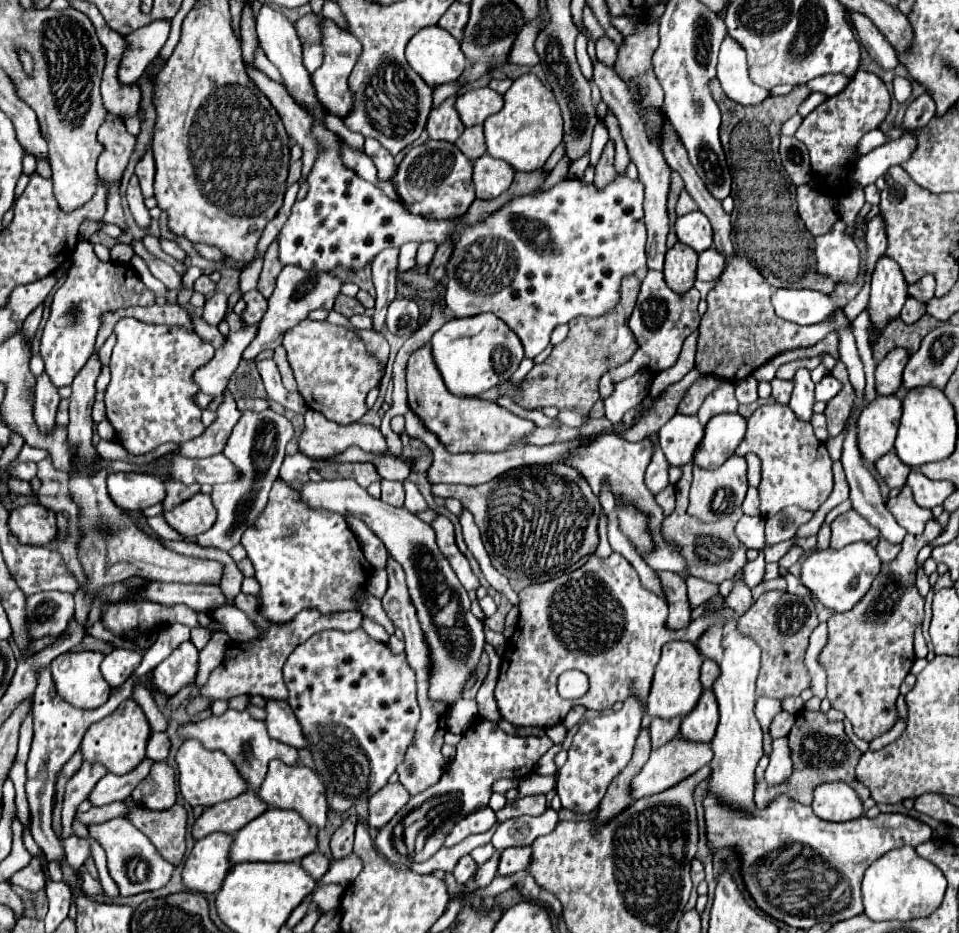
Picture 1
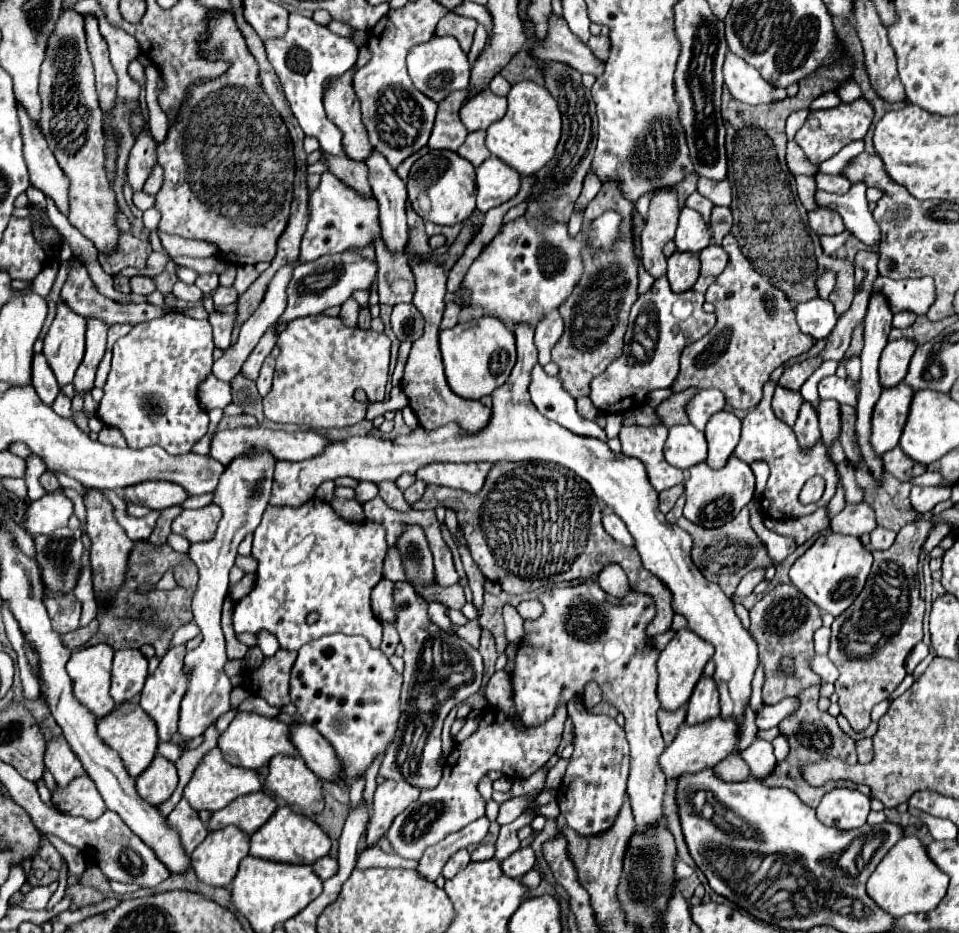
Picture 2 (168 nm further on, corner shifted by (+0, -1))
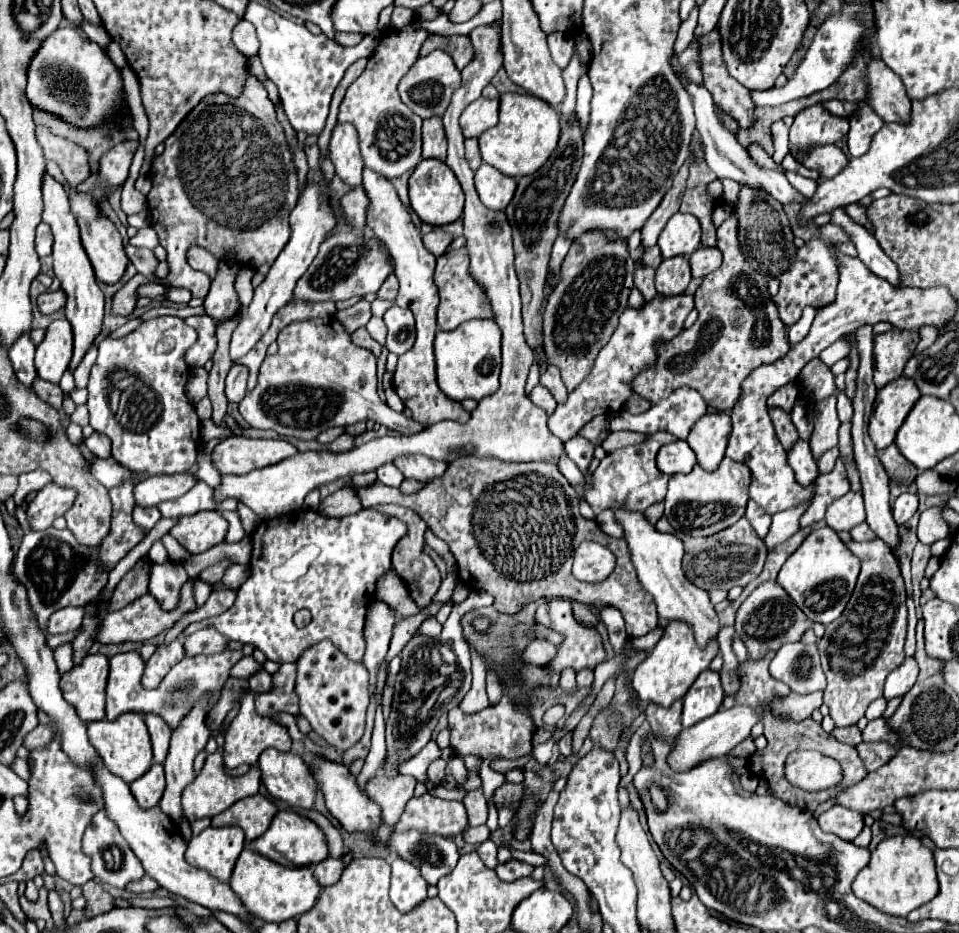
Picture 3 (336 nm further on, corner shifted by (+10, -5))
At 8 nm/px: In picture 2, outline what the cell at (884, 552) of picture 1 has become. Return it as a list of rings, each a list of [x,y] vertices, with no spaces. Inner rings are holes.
[[[877,526],[877,528],[871,532],[871,550],[879,550],[879,552],[881,552],[881,550],[891,548],[893,542],[895,542],[895,536],[897,536],[897,532]]]

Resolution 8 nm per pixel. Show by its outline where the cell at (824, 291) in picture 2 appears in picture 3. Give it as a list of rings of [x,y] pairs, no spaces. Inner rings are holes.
[[[813,236],[801,248],[797,248],[795,260],[779,276],[779,282],[781,282],[779,292],[775,296],[771,296],[771,300],[775,302],[775,306],[779,310],[779,318],[783,320],[785,326],[793,326],[801,318],[801,312],[805,306],[813,306],[813,308],[829,306],[835,300],[839,272],[837,272],[837,262],[831,256],[827,242],[823,238]]]

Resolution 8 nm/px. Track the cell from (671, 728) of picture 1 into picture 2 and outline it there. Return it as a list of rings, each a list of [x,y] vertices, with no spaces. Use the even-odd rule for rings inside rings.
[[[685,706],[675,710],[675,712],[667,712],[667,710],[659,710],[657,714],[659,718],[659,728],[663,732],[663,740],[665,744],[671,744],[675,734],[677,734],[677,728],[685,722]]]

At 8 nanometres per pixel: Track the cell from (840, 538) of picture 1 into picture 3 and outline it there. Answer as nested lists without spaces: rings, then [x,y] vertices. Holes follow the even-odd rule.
[[[847,492],[839,500],[835,500],[825,514],[827,524],[839,532],[839,530],[851,530],[853,526],[861,524],[865,520],[863,510],[863,496],[861,492]]]

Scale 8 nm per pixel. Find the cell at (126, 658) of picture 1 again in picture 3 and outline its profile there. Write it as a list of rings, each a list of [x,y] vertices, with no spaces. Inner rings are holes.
[[[243,644],[241,650],[225,650],[219,654],[209,656],[185,656],[179,664],[175,664],[167,678],[161,680],[161,684],[153,690],[145,690],[141,686],[143,676],[143,658],[139,652],[123,652],[113,656],[111,670],[109,670],[109,682],[107,682],[107,720],[115,720],[117,716],[125,712],[139,712],[139,714],[157,714],[161,716],[171,730],[177,730],[177,726],[183,722],[183,718],[191,712],[191,708],[199,702],[199,698],[209,692],[209,706],[207,712],[219,702],[219,694],[223,684],[229,678],[229,670],[245,656],[251,656],[255,652],[255,646]]]

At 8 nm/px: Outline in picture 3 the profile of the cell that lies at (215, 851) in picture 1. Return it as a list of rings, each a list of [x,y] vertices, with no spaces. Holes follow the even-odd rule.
[[[207,828],[189,840],[185,858],[189,864],[229,882],[243,846],[245,834],[241,828]]]

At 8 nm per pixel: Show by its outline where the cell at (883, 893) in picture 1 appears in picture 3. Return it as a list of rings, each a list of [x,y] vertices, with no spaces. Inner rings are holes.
[[[911,834],[885,838],[873,852],[869,864],[857,874],[853,894],[877,910],[891,916],[907,916],[911,910],[927,904],[939,892],[933,852]]]

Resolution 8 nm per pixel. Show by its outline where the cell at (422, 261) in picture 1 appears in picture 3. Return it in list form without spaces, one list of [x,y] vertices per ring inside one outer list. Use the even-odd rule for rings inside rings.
[[[437,228],[437,230],[429,232],[429,234],[423,234],[423,244],[425,244],[425,248],[427,248],[431,254],[435,254],[435,256],[441,256],[441,254],[449,248],[451,242],[453,242],[453,236],[447,234],[447,232],[443,232],[441,228]]]

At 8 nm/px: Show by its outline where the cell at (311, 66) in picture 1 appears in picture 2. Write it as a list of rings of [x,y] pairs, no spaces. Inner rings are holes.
[[[289,14],[289,30],[283,38],[275,38],[265,44],[267,58],[277,72],[285,98],[291,104],[291,110],[307,136],[315,136],[323,150],[335,156],[347,156],[343,148],[343,134],[325,114],[323,108],[323,90],[327,80],[341,76],[357,62],[357,46],[349,38],[331,34],[327,28],[315,24],[311,18],[301,14]]]

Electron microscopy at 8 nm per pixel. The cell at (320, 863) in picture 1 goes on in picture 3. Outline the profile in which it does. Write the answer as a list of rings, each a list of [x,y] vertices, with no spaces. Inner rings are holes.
[[[327,858],[321,864],[313,866],[313,874],[315,874],[315,878],[321,886],[331,886],[331,884],[337,882],[337,878],[341,878],[343,868],[345,868],[345,864],[341,860]]]

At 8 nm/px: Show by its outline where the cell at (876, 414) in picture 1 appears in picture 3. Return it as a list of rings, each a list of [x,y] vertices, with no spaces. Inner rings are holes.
[[[897,378],[877,392],[875,410],[869,422],[869,436],[875,442],[877,450],[893,444],[897,430],[903,420],[921,398],[921,392],[913,378]]]

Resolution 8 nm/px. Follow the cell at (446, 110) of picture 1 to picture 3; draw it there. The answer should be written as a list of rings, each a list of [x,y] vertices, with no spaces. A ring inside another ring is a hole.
[[[441,118],[423,120],[423,158],[445,160],[445,130]]]

